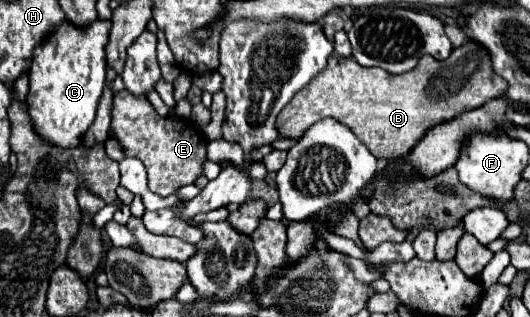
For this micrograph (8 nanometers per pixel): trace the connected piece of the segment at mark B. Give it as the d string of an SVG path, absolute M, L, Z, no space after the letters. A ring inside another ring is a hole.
M475 42L455 48L443 62L423 56L419 64L405 74L389 74L381 68L363 68L353 58L333 54L325 72L319 72L277 116L281 138L299 140L311 124L323 118L335 118L349 126L375 158L397 160L425 136L425 132L443 120L453 120L465 110L475 110L495 96L503 96L507 82L491 68L489 54Z

